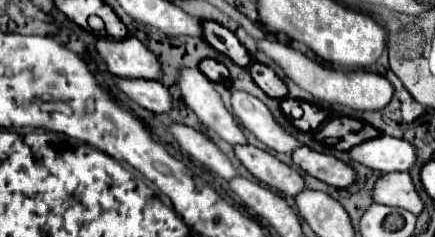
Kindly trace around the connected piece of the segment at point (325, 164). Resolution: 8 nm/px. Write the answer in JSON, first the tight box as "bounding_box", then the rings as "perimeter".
{"bounding_box":[292,146,356,188],"perimeter":[[[300,146],[298,150],[294,150],[292,160],[296,166],[300,166],[310,176],[326,184],[332,184],[336,188],[346,188],[356,180],[356,174],[348,164],[344,164],[342,160],[334,156],[310,150],[308,146]]]}

